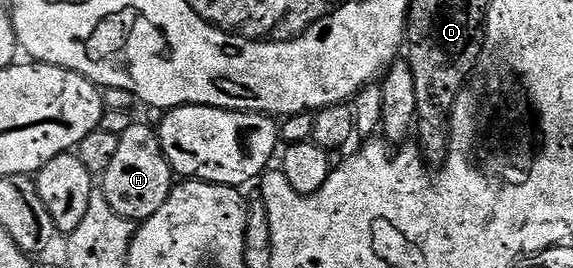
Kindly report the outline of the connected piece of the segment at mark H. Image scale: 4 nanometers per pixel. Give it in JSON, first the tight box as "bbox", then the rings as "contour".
{"bbox":[99,122,175,221],"contour":[[[130,122],[119,141],[119,150],[99,179],[99,190],[111,201],[111,209],[130,221],[144,221],[151,218],[163,201],[172,193],[175,186],[175,172],[169,166],[167,157],[161,148],[156,130],[145,123]]]}

